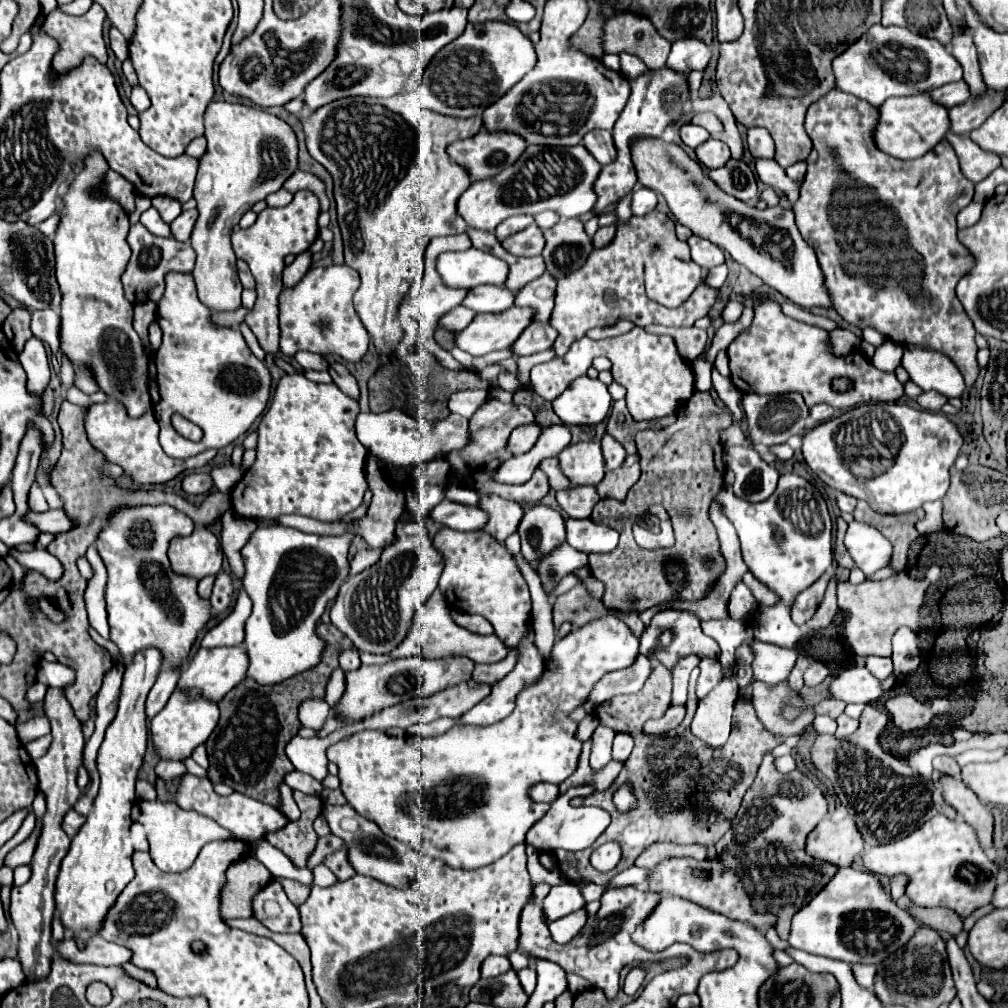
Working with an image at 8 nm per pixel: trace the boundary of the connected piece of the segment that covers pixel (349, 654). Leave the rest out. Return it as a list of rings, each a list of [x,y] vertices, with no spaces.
[[[348,648],[348,650],[344,650],[344,652],[340,654],[340,668],[342,668],[344,672],[354,670],[354,668],[358,668],[358,666],[360,666],[360,658],[358,658],[358,650],[356,650],[356,648]]]

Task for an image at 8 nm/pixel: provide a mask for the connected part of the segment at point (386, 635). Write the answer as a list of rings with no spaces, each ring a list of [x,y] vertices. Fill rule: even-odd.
[[[402,520],[396,526],[396,540],[382,550],[380,560],[360,574],[348,576],[340,586],[330,620],[360,652],[390,654],[408,636],[416,612],[436,590],[440,572],[442,560],[432,548],[426,528],[416,520]]]

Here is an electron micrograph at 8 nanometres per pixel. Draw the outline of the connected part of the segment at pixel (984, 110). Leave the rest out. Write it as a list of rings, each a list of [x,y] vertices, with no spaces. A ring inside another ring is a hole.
[[[990,90],[988,96],[970,98],[964,104],[950,108],[950,132],[970,134],[1000,106],[1002,98],[1004,98],[1002,94],[996,94]]]

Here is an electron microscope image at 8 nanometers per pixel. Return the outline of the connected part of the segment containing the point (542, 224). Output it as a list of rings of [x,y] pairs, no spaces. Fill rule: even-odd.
[[[540,212],[534,216],[534,222],[540,230],[546,230],[546,228],[552,228],[552,224],[558,222],[558,216],[556,212]]]

